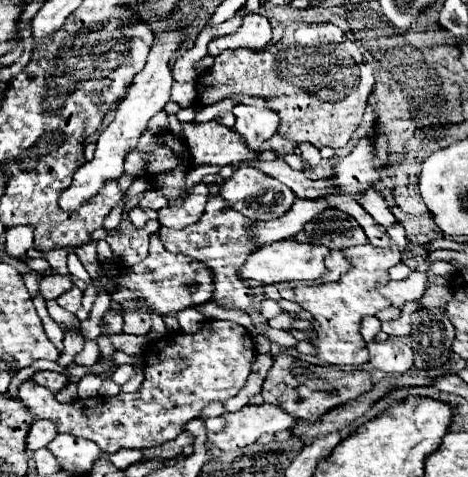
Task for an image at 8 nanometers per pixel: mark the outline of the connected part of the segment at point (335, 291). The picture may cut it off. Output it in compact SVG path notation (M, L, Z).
M397 222L387 228L391 234L391 248L389 250L377 250L367 246L355 246L347 252L347 258L351 260L351 270L341 274L337 282L331 284L301 284L295 288L295 302L301 304L301 308L309 310L315 318L315 330L317 336L311 338L311 342L317 348L317 356L325 360L327 364L335 366L359 366L369 360L369 354L365 350L365 342L359 334L359 324L363 316L371 316L379 312L381 308L391 306L389 300L385 300L377 290L375 284L387 282L387 268L401 262L401 248L407 244L403 224Z

